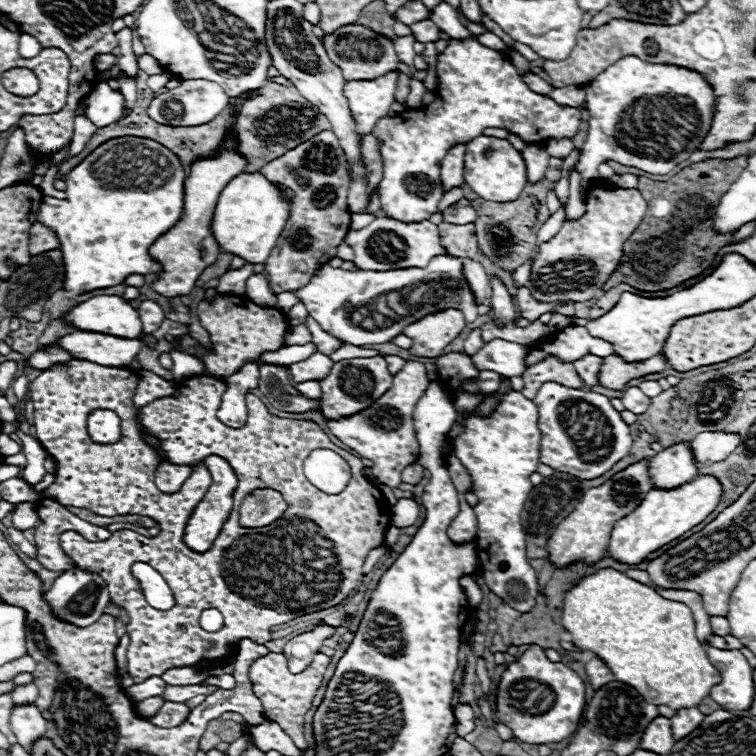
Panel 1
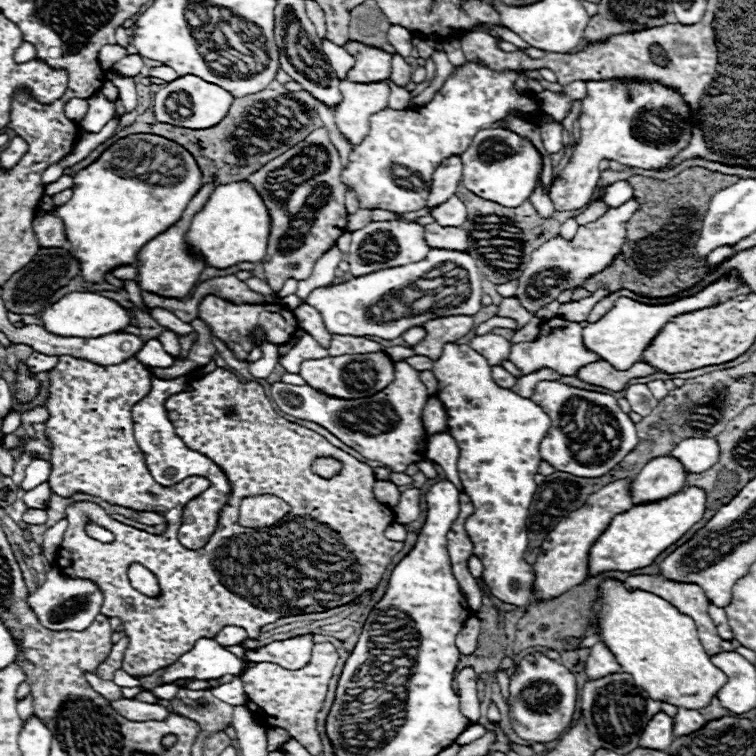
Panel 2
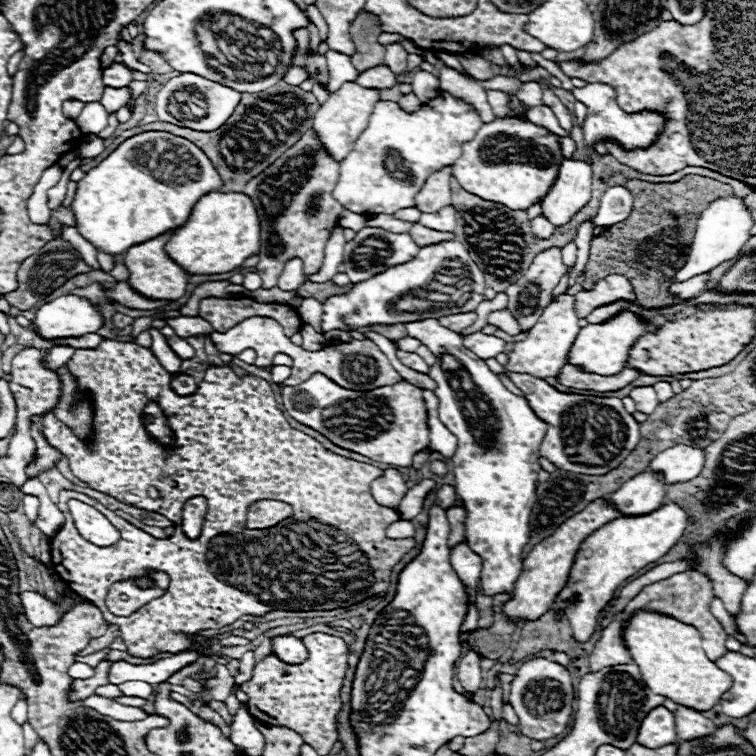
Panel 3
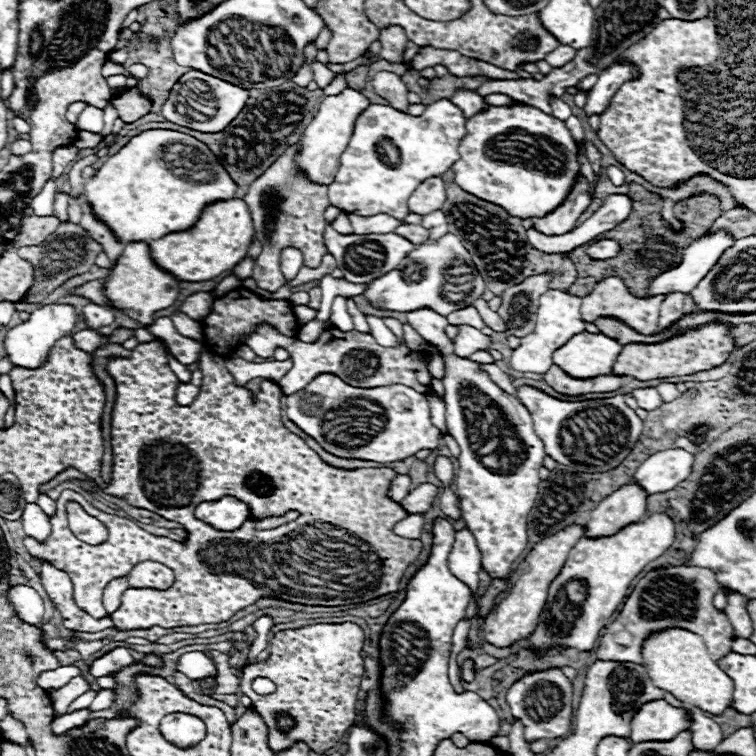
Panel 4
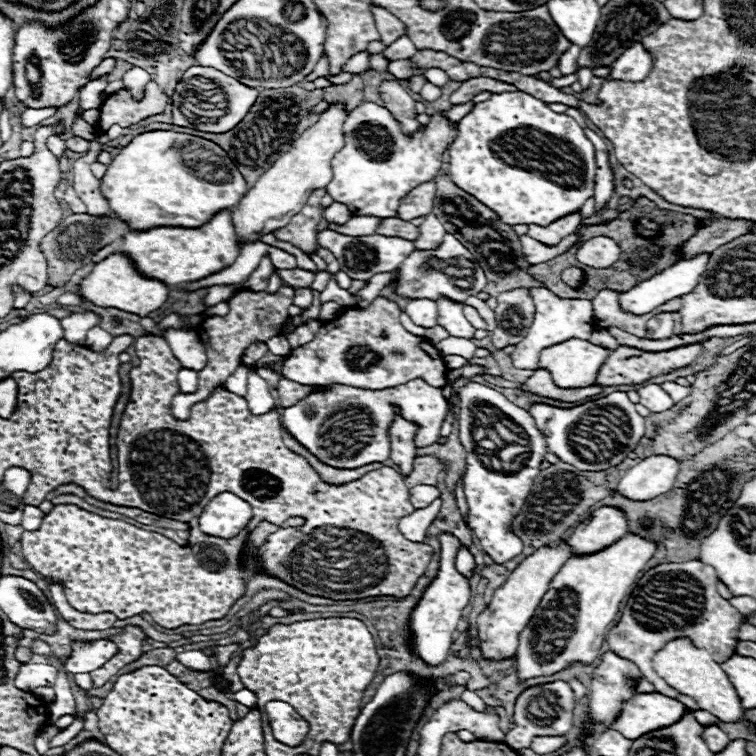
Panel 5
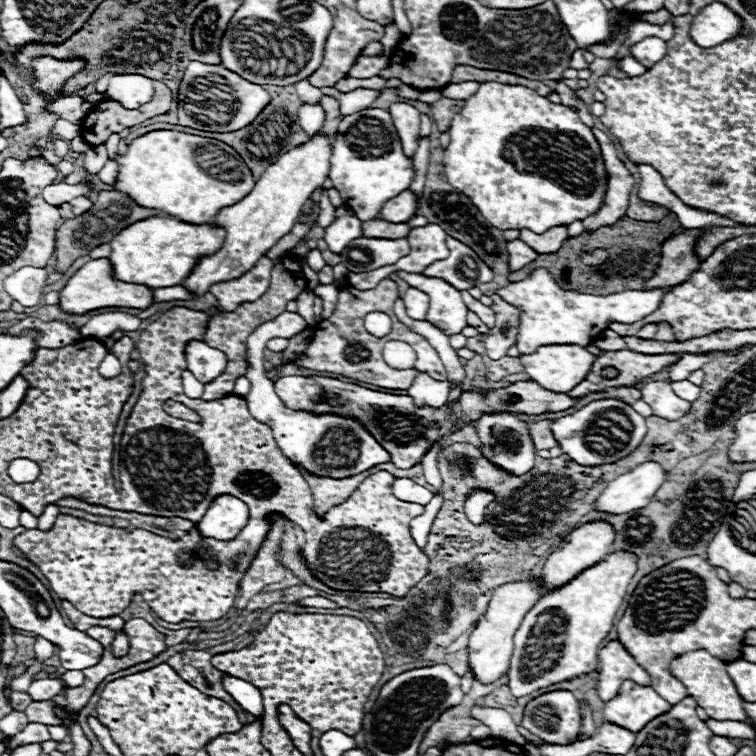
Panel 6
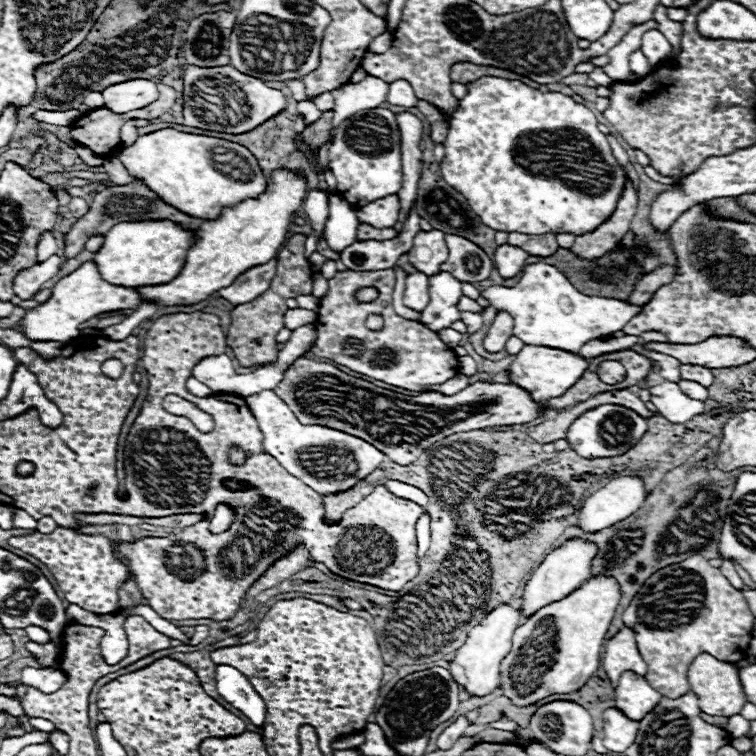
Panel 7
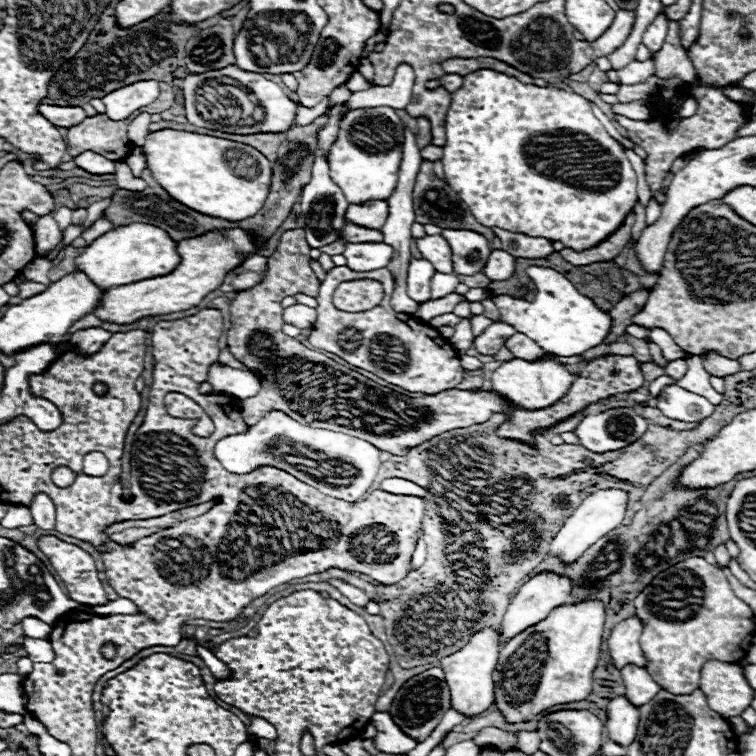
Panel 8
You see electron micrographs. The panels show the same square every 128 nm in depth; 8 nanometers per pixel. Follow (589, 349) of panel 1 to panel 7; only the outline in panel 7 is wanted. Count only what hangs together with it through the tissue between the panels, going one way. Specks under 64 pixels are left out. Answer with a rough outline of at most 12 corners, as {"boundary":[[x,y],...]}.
{"boundary":[[554,266],[482,296],[524,344],[572,350],[640,308],[586,296]]}

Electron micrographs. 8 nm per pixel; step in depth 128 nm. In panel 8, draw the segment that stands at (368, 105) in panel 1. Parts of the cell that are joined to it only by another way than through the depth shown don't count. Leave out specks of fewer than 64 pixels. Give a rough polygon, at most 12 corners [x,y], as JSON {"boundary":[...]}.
{"boundary":[[242,228],[178,242],[160,278],[110,288],[100,320],[126,324],[198,306],[254,242]]}

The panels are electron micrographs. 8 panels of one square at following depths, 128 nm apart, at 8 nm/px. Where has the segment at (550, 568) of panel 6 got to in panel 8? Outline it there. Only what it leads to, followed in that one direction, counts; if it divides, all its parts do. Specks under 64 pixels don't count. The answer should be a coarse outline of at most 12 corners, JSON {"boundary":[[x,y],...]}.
{"boundary":[[540,572],[502,618],[502,640],[568,604],[572,580]]}

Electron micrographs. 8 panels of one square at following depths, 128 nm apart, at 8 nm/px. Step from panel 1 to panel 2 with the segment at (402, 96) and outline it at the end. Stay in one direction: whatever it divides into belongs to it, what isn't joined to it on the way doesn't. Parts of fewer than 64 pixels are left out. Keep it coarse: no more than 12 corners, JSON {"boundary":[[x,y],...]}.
{"boundary":[[400,54],[392,56],[390,80],[404,88],[410,82],[412,68]]}

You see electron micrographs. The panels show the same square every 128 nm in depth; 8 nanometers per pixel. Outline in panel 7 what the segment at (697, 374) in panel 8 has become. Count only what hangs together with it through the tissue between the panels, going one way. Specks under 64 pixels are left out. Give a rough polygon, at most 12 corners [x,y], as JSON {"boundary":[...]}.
{"boundary":[[680,380],[678,386],[686,396],[694,400],[704,400],[706,392],[704,386]]}

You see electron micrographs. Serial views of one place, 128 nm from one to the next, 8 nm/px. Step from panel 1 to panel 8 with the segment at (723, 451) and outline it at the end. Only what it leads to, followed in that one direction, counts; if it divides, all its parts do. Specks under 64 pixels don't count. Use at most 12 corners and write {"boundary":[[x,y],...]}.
{"boundary":[[598,490],[582,500],[550,544],[574,562],[618,528],[628,492]]}

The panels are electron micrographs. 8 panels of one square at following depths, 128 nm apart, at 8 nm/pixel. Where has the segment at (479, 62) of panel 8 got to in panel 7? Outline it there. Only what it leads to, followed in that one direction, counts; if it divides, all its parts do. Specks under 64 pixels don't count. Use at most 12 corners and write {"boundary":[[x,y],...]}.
{"boundary":[[460,62],[450,68],[452,82],[468,84],[492,75],[519,80],[539,89],[540,84],[510,70]]}

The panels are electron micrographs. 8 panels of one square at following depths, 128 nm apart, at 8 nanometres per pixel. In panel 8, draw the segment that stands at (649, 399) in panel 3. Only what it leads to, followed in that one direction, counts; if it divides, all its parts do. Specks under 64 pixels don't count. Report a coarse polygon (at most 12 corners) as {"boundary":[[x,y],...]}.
{"boundary":[[668,384],[656,400],[664,416],[700,422],[714,410],[706,398]]}

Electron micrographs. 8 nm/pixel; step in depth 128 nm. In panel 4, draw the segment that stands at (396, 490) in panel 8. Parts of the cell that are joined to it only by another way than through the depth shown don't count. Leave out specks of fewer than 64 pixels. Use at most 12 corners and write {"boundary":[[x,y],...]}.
{"boundary":[[434,484],[416,486],[400,504],[424,514],[436,500]]}

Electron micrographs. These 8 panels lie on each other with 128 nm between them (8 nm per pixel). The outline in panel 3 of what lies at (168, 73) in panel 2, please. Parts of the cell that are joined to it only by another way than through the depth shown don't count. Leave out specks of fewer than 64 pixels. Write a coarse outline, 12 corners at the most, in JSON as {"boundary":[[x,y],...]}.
{"boundary":[[120,38],[116,48],[122,52],[124,62],[132,70],[152,72],[146,64],[140,64],[134,56],[132,42]]}

